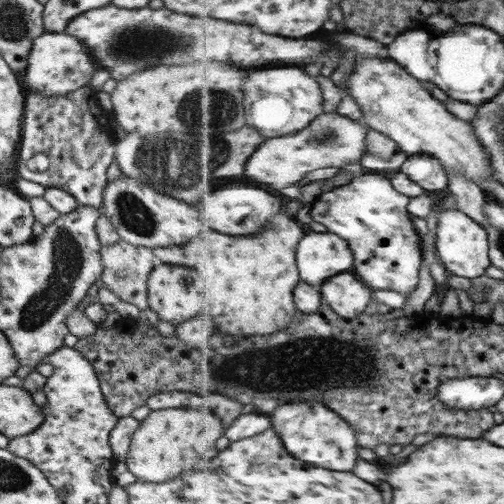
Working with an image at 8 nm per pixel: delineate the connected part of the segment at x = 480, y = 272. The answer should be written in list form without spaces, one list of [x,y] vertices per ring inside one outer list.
[[[445,210],[437,217],[435,246],[439,260],[445,263],[453,275],[469,279],[483,276],[492,265],[491,241],[488,239],[487,229],[460,210]]]

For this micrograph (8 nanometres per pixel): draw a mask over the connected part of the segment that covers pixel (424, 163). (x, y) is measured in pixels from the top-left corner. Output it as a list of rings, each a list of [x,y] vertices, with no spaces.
[[[411,155],[405,162],[403,171],[427,191],[448,188],[449,173],[431,155]]]

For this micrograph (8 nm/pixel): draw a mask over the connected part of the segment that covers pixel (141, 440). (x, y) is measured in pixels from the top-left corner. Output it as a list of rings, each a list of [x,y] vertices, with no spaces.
[[[209,410],[150,411],[151,414],[133,432],[124,463],[127,470],[139,481],[160,483],[183,471],[191,470],[199,458],[215,458],[219,454],[217,440],[223,436],[223,422]]]

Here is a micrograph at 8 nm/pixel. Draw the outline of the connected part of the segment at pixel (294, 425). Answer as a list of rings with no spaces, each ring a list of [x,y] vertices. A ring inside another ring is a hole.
[[[309,401],[289,402],[277,407],[269,418],[271,427],[284,441],[288,451],[299,460],[341,472],[349,472],[356,467],[360,459],[360,441],[357,440],[357,433],[349,421],[326,404]]]

